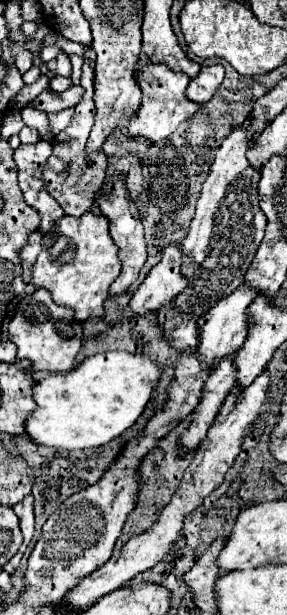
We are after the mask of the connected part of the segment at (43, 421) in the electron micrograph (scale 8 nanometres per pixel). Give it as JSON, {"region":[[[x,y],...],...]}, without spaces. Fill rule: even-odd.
{"region":[[[114,350],[114,352],[102,352],[96,356],[86,358],[76,368],[64,374],[50,374],[42,382],[34,386],[34,398],[36,398],[36,412],[28,416],[26,432],[32,436],[34,442],[64,450],[82,450],[92,446],[108,444],[110,440],[118,438],[122,432],[126,432],[130,426],[136,424],[136,420],[142,416],[146,404],[150,402],[158,382],[160,382],[162,370],[156,360],[144,354],[130,354],[126,350]]]}

